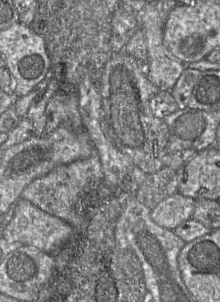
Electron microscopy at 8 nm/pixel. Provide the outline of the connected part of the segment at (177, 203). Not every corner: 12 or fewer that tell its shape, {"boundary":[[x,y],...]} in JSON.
{"boundary":[[175,193],[151,211],[160,227],[174,230],[192,219],[195,200]]}

